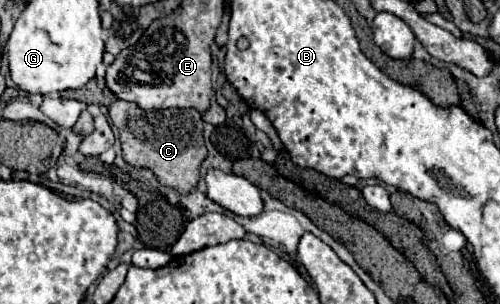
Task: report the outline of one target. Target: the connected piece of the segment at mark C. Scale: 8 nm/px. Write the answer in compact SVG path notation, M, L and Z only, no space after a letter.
M116 99L110 105L110 119L120 131L122 157L132 167L150 169L160 185L172 187L178 193L190 193L200 179L200 165L206 159L206 147L202 139L202 115L196 109L176 111L144 111L134 103Z

